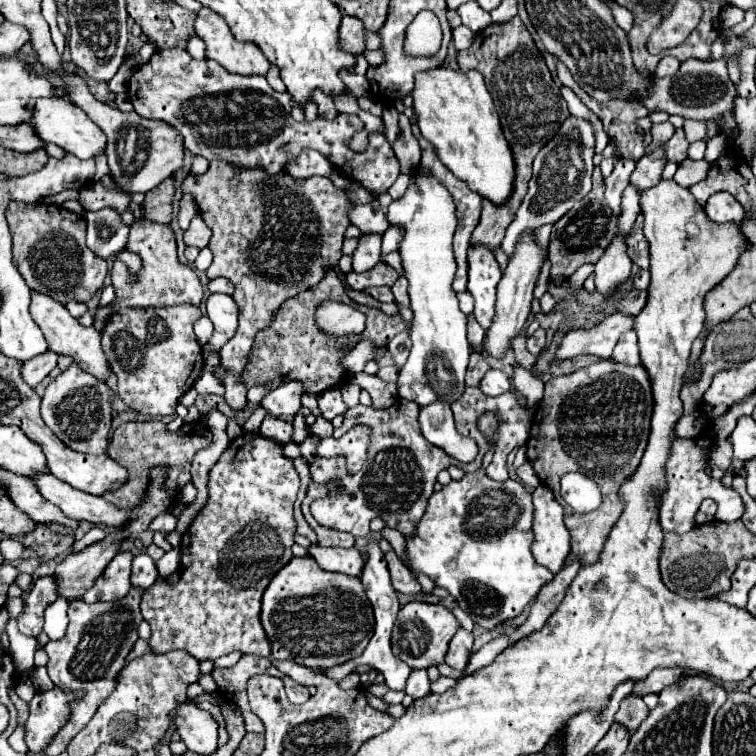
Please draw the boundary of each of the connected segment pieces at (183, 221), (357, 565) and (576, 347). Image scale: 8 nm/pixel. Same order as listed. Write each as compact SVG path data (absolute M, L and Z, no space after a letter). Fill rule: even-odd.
M184 195L182 201L180 201L180 209L178 209L178 225L182 231L188 229L190 225L190 219L196 215L196 203L190 199L190 195Z
M310 545L310 557L314 557L316 563L326 571L346 573L350 577L360 577L362 575L364 555L354 547L342 549L342 547Z
M612 313L602 323L592 329L576 329L570 331L556 349L556 359L576 359L582 355L596 355L600 359L608 359L618 337L624 331L634 327L634 317L626 313Z

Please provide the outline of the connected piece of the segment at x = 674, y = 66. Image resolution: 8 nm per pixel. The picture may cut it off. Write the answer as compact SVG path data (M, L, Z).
M662 57L660 63L658 63L658 67L656 67L656 71L654 71L654 75L656 77L674 75L678 71L678 67L680 67L680 61L676 57Z

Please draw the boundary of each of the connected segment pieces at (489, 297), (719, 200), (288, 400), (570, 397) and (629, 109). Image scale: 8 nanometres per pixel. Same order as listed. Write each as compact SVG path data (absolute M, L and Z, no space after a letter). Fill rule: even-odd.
M472 245L468 249L468 263L468 291L476 301L474 317L482 329L488 329L494 317L496 285L502 277L502 271L494 253L482 245Z
M714 193L704 211L714 223L740 223L744 217L742 205L730 193Z
M292 381L270 391L262 399L262 407L274 417L288 417L296 415L296 411L300 409L300 399L302 399L302 383Z
M600 361L546 383L544 399L538 405L526 441L526 455L540 481L552 489L556 501L564 507L564 523L572 537L572 553L566 565L574 559L580 559L582 565L598 561L612 525L622 515L624 501L618 497L618 491L638 469L644 455L652 405L652 387L642 365L628 367L616 361ZM570 471L588 475L600 487L602 505L596 511L580 515L560 497L560 479Z
M558 61L556 67L558 67L558 79L562 81L562 85L570 87L580 97L580 101L604 123L604 131L608 133L610 143L616 145L618 157L638 161L644 155L646 147L644 147L644 137L636 133L638 131L636 119L640 119L648 111L640 111L638 101L612 99L606 103L598 103L584 89L578 87L578 83L572 79L572 75L564 63Z

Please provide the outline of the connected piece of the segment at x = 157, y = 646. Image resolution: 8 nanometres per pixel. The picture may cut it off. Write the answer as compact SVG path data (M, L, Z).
M244 433L230 441L220 461L210 471L210 497L204 509L196 515L180 545L180 579L172 585L158 581L142 595L142 617L148 621L152 635L148 645L154 653L184 649L198 661L216 661L232 651L270 657L270 641L260 623L262 595L270 579L292 559L296 523L292 505L300 487L300 477L290 459L282 455L282 445L256 433Z

